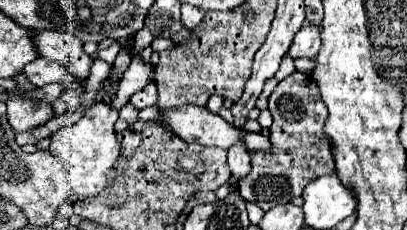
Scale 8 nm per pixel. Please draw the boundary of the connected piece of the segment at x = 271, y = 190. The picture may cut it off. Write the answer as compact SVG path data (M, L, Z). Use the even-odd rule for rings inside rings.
M293 72L281 80L269 98L269 112L273 116L273 124L269 128L271 150L251 152L251 172L237 184L241 198L257 204L265 212L277 204L289 204L295 196L301 196L303 188L311 180L325 174L335 174L331 144L323 132L327 108L321 102L317 84L309 74Z

